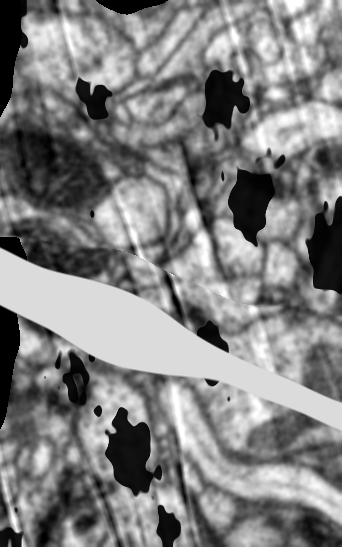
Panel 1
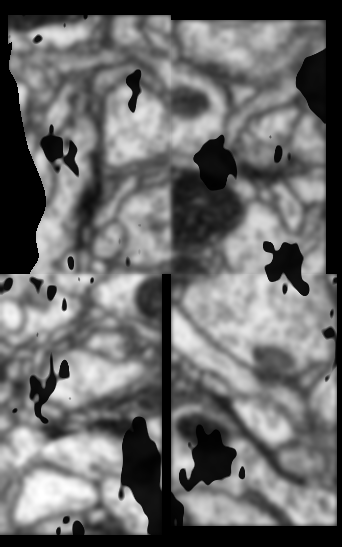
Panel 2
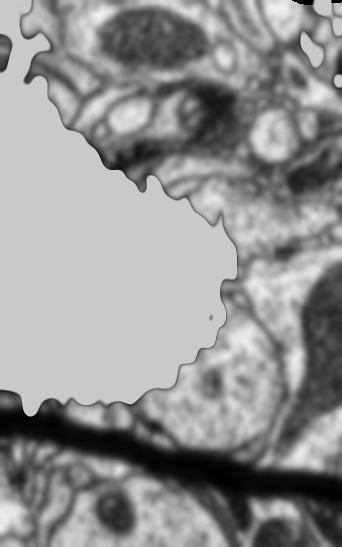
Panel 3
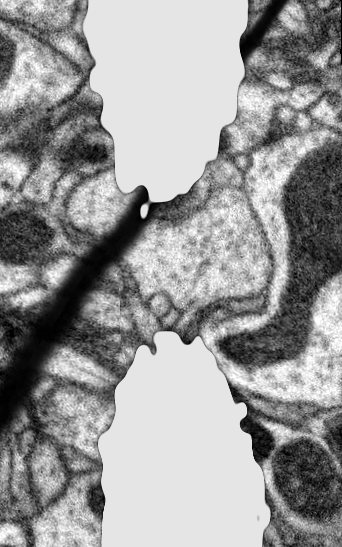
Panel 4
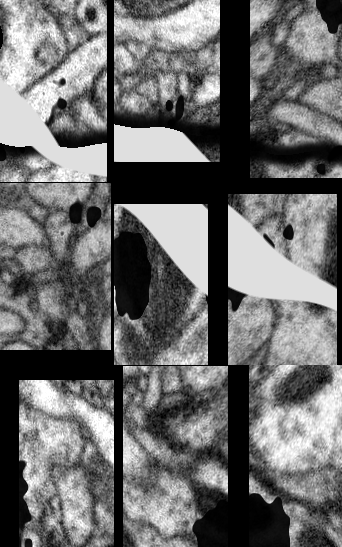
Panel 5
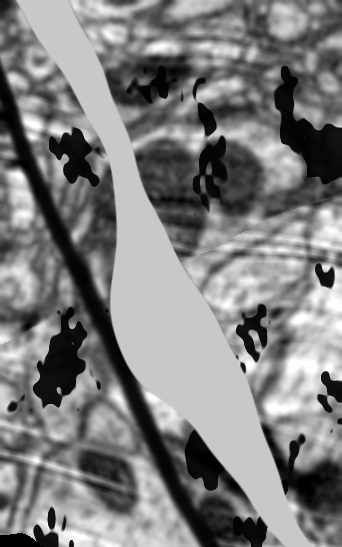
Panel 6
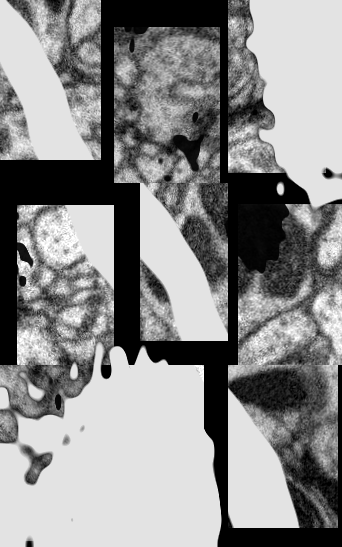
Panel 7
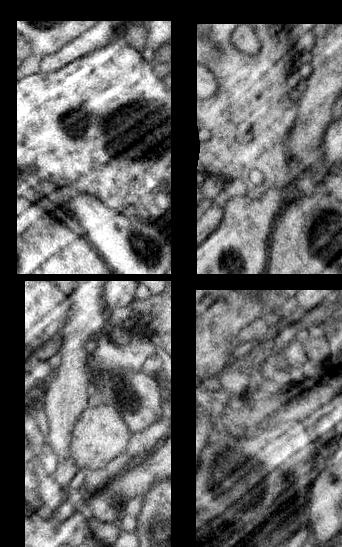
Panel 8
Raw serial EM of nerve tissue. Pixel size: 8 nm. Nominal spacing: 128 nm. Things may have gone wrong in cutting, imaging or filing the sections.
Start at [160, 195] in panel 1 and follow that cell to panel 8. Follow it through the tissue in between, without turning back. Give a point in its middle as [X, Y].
[99, 435]

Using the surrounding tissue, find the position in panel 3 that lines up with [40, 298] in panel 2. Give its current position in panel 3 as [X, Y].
[249, 49]

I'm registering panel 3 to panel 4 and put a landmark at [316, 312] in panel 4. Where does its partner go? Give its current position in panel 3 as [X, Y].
[307, 444]

